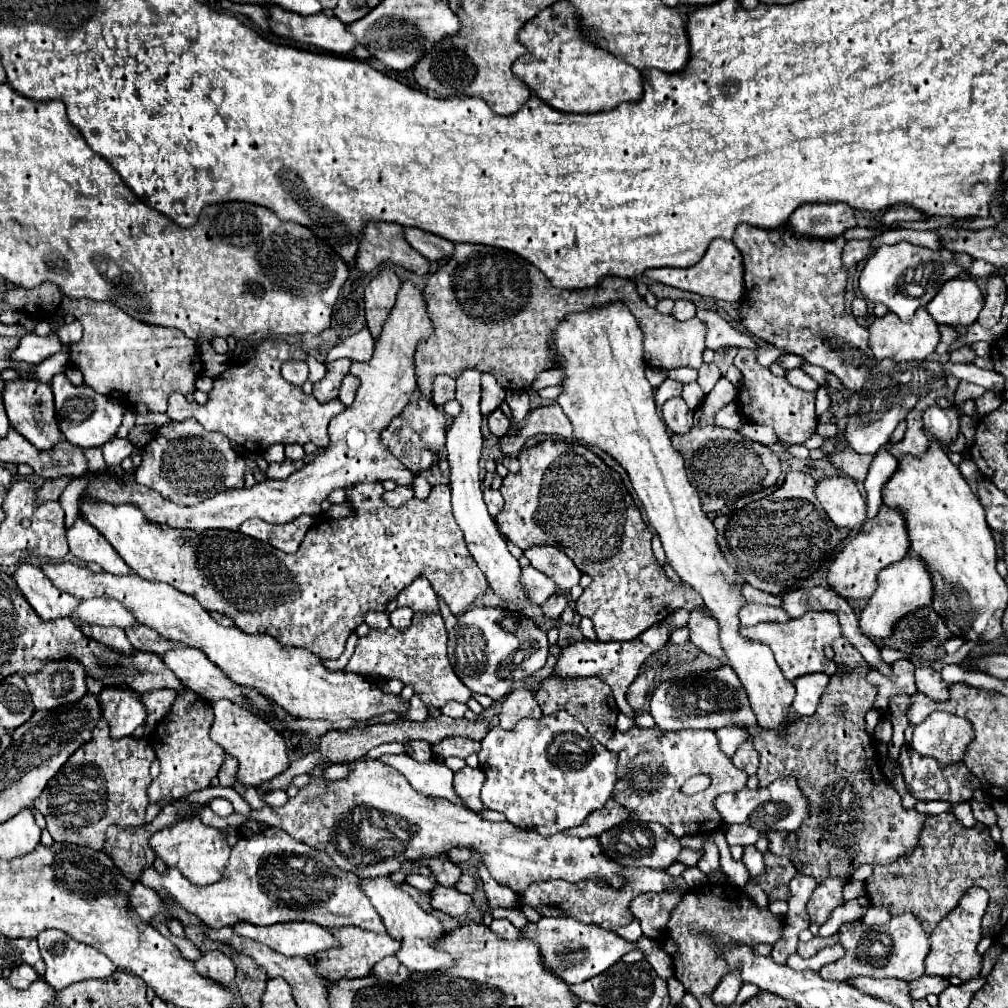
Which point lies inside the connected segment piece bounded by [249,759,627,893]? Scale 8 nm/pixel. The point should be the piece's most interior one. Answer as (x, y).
(370, 822)

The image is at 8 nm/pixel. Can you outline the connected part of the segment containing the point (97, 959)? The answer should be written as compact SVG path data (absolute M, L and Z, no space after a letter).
M47 929L37 937L37 941L39 941L41 957L43 957L45 967L47 967L43 977L55 989L63 989L67 985L73 985L73 983L85 981L85 979L103 979L103 977L109 977L115 971L115 965L107 959L107 955L99 953L97 949L93 949L85 943L79 943L79 941L71 939L63 931Z

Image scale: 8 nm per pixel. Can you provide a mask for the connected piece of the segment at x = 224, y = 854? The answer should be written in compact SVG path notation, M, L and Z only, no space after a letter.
M199 817L183 819L177 821L173 827L157 831L151 837L149 845L155 851L155 855L165 861L167 867L177 867L195 885L209 885L223 879L225 865L231 853L231 845L229 839L225 839L225 833L221 829L205 825Z

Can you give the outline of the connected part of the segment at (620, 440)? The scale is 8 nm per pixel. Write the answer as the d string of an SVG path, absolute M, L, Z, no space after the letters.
M609 303L607 307L575 313L569 315L563 323L559 323L551 339L551 347L559 351L559 367L563 367L567 375L563 381L565 393L559 395L557 403L573 425L573 437L585 441L587 445L601 447L629 473L629 479L643 503L647 519L663 543L667 563L687 585L691 585L703 597L709 615L719 623L719 643L723 647L727 665L737 673L741 685L745 687L759 725L763 729L781 727L787 721L787 709L795 697L795 685L781 675L781 669L777 667L773 653L769 651L769 647L765 647L765 643L751 641L739 633L739 611L747 603L743 597L745 581L741 579L741 575L737 575L737 571L733 571L733 567L729 567L729 563L725 563L725 557L717 547L717 531L703 513L699 493L685 475L683 455L671 445L667 427L657 413L657 405L653 401L653 387L645 377L647 365L643 361L643 331L637 319L633 319L633 313L629 311L629 307L625 307L625 303Z

